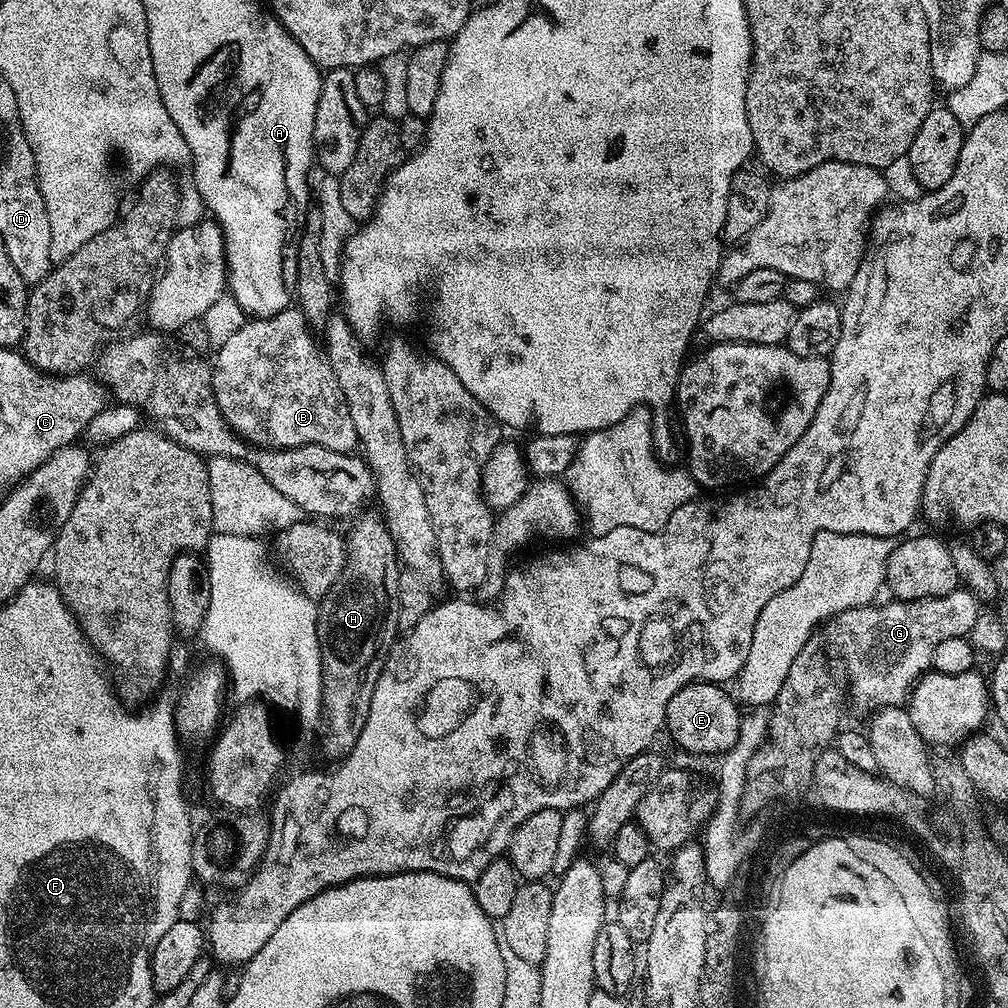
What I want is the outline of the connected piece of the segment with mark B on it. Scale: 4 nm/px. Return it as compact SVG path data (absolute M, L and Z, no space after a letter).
M289 306L273 316L261 316L259 318L245 319L244 325L230 338L226 338L223 344L215 349L216 360L212 364L212 389L214 398L226 418L226 422L233 428L243 440L249 444L255 444L261 448L301 448L307 444L317 444L326 446L335 452L352 452L357 447L356 431L354 430L354 421L350 419L350 406L346 406L346 398L342 394L342 386L338 386L338 378L330 366L325 349L312 337L313 329L300 309L296 306Z

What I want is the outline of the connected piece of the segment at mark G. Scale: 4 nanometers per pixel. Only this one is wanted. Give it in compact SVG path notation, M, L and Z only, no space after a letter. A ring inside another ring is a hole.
M957 590L945 596L935 596L925 600L905 600L892 604L873 603L863 608L848 608L827 621L828 636L826 644L831 655L844 663L844 672L848 675L846 692L860 708L875 710L894 708L907 701L913 686L925 672L932 668L934 646L940 645L946 638L968 636L974 622L982 615L981 601L967 590Z

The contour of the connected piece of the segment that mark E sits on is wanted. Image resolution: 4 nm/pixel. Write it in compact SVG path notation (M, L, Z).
M697 682L687 684L685 688L679 688L670 698L666 706L666 732L672 735L672 740L684 752L693 752L696 756L715 756L728 752L732 746L738 744L739 722L742 715L741 705L737 704L735 699L721 685L711 682Z

